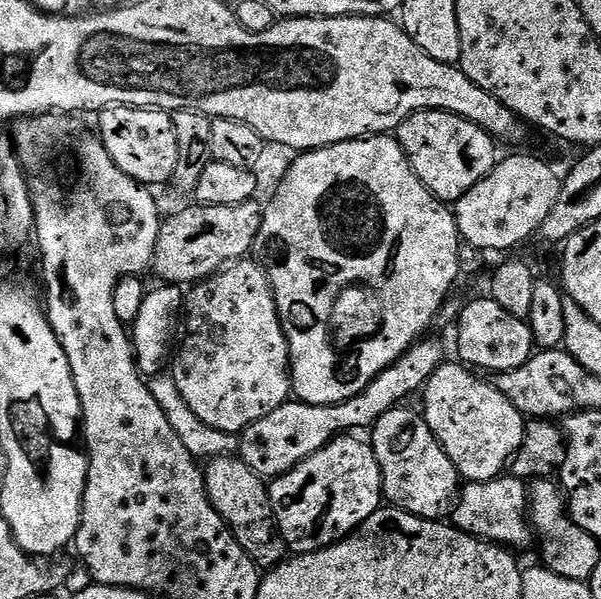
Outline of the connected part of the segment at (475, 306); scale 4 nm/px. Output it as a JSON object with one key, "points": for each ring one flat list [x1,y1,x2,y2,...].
{"points":[[492,296,484,297,477,298,474,302,466,301,461,307,461,317,455,323,458,354,456,357,464,365,481,372,500,372,527,364,527,360,535,353,533,333,528,321,511,316,507,308,499,308]]}

